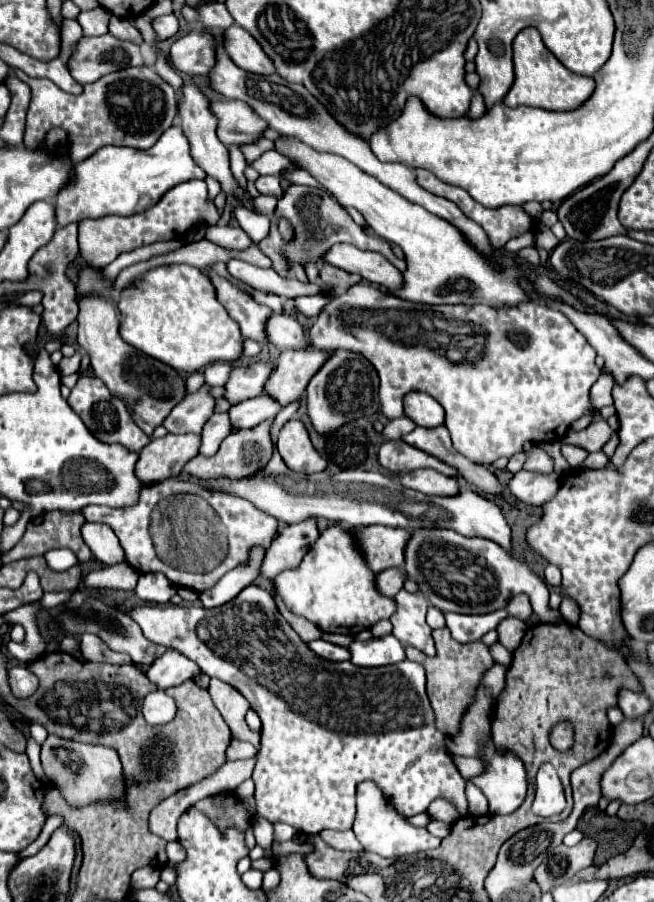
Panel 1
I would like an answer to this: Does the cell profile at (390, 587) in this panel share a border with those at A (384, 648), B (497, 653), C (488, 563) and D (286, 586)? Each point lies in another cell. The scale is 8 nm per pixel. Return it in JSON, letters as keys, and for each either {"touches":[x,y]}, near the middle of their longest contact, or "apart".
{"A":"apart","B":"apart","C":{"touches":[404,572]},"D":{"touches":[378,591]}}

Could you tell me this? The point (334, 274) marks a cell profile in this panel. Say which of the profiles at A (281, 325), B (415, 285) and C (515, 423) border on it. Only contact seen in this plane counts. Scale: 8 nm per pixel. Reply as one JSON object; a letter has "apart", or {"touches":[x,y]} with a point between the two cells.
{"A":"apart","B":"apart","C":{"touches":[348,287]}}

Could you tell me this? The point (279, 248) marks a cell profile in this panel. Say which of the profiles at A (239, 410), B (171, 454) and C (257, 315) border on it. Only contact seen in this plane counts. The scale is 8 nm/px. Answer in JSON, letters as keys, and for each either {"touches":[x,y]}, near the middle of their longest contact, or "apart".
{"A":"apart","B":"apart","C":"apart"}

